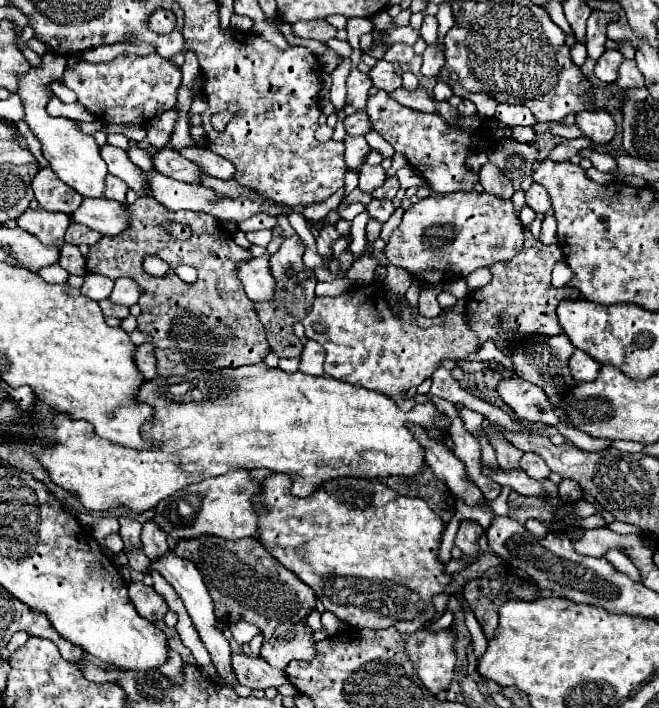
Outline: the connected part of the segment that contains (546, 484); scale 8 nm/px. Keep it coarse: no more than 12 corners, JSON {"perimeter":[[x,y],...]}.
{"perimeter":[[489,471],[495,483],[523,495],[559,497],[551,479],[531,479],[525,471]]}

